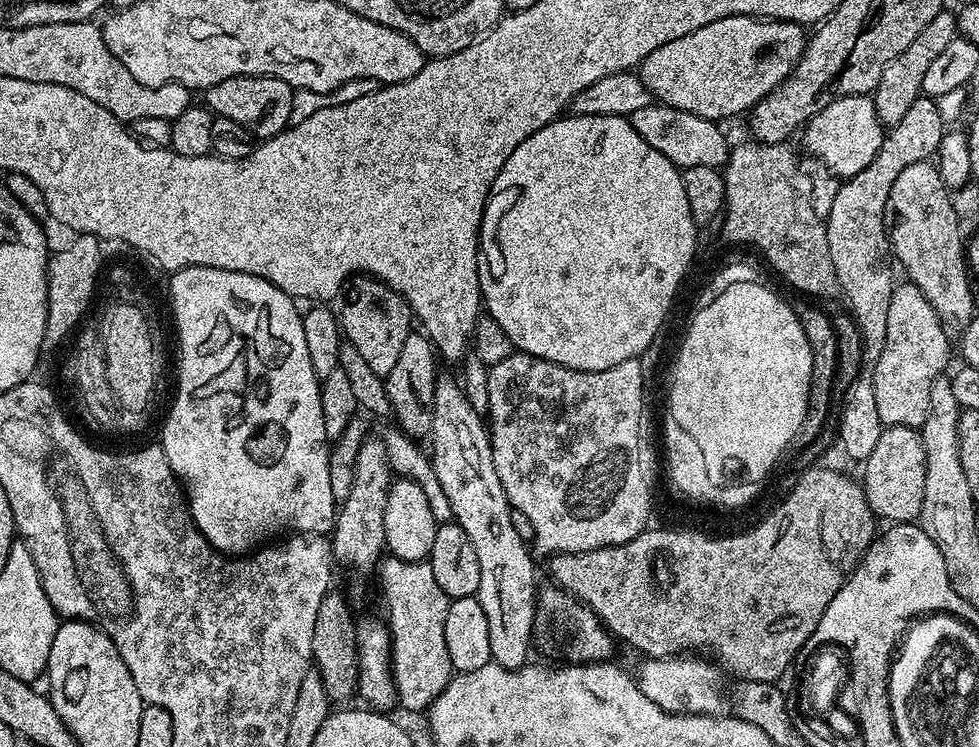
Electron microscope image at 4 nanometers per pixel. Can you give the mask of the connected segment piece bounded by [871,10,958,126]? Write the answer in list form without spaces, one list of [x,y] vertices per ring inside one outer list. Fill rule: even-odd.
[[[945,10],[927,24],[926,30],[922,30],[922,34],[918,34],[918,38],[914,38],[914,42],[910,42],[910,46],[906,46],[906,50],[898,54],[898,58],[888,63],[886,70],[882,70],[882,76],[878,78],[875,92],[871,93],[881,124],[891,126],[902,122],[906,110],[922,95],[922,77],[930,62],[934,62],[934,58],[938,58],[938,54],[942,54],[942,50],[946,50],[946,46],[950,46],[950,42],[957,39],[957,36],[956,12]]]

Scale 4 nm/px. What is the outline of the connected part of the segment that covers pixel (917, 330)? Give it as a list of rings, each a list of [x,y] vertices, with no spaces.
[[[893,283],[886,310],[886,338],[882,354],[873,365],[875,405],[884,426],[906,426],[918,430],[926,422],[930,390],[934,382],[941,379],[943,372],[940,371],[949,367],[948,339],[948,329],[916,283]]]

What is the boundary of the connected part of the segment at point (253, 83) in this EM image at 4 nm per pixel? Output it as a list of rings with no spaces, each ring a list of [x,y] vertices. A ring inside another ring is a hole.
[[[234,76],[203,89],[203,103],[209,112],[222,118],[228,118],[244,126],[253,137],[267,138],[277,136],[289,127],[291,98],[293,88],[282,78],[273,76]]]

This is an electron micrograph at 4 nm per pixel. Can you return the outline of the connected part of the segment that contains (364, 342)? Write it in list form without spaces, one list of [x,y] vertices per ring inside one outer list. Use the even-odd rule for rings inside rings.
[[[357,274],[348,281],[339,301],[338,319],[343,339],[352,343],[355,355],[370,365],[375,376],[386,378],[398,362],[398,353],[402,351],[402,342],[406,342],[408,333],[413,331],[414,317],[412,308],[382,280],[367,274]]]

